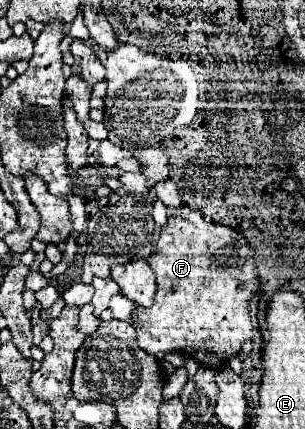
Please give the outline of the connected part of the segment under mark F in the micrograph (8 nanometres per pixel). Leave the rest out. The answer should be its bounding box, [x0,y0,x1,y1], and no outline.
[132,210,260,368]

